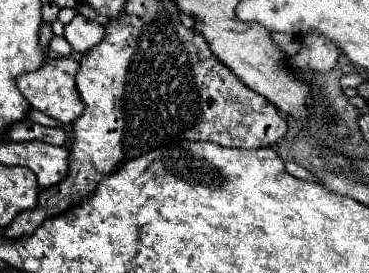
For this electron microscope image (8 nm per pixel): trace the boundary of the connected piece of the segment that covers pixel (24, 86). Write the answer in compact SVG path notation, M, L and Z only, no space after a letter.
M59 57L59 59L47 59L43 67L37 71L25 73L17 79L17 87L21 95L29 101L29 105L61 123L73 123L83 113L83 103L79 99L79 93L75 89L75 75L77 75L79 63L71 57Z

